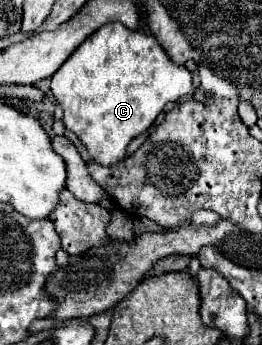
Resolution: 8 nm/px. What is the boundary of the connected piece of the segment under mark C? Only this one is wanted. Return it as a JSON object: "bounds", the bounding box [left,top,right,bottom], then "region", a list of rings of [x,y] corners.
{"bounds":[52,23,194,165],"region":[[[120,23],[102,25],[76,49],[76,53],[72,53],[72,57],[68,57],[68,61],[60,67],[60,73],[52,75],[52,95],[64,109],[62,121],[66,129],[80,137],[90,153],[90,159],[98,161],[100,165],[122,161],[128,143],[154,123],[166,103],[178,101],[182,95],[190,93],[194,93],[192,73],[184,65],[176,65],[164,53],[164,47],[152,37],[152,33],[142,29],[132,31]]]}

